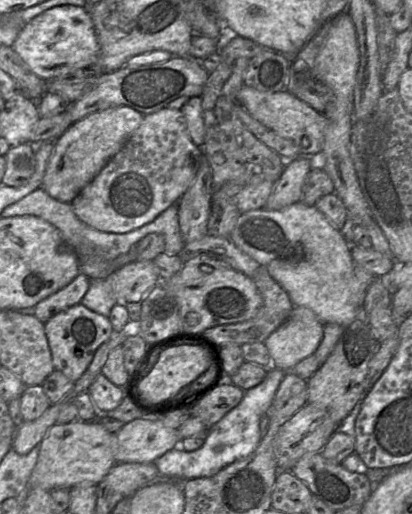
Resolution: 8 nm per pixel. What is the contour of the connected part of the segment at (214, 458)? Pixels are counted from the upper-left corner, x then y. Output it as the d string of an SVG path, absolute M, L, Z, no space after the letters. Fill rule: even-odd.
M277 368L266 369L268 371L264 380L257 386L246 390L240 403L208 429L202 447L192 452L174 448L156 459L153 463L156 465L159 474L179 480L211 477L226 466L251 455L262 440L260 433L261 418L268 412L286 373Z

